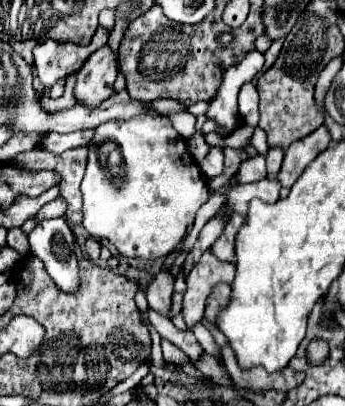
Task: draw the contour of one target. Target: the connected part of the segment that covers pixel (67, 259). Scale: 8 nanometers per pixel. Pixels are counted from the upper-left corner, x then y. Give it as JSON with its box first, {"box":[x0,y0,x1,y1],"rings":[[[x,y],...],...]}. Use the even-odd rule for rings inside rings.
{"box":[28,219,80,291],"rings":[[[64,219],[42,221],[28,235],[30,253],[44,263],[46,273],[52,277],[60,291],[76,291],[80,287],[76,241]]]}

